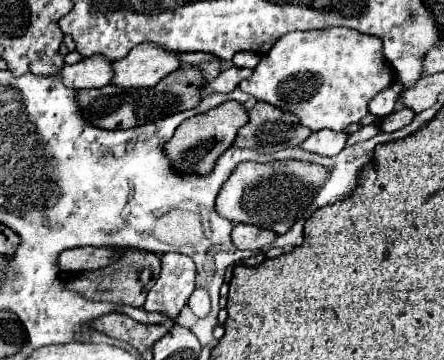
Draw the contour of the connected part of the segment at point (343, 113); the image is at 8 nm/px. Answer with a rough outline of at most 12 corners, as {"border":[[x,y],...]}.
{"border":[[288,32],[240,90],[346,130],[394,82],[382,40]]}

